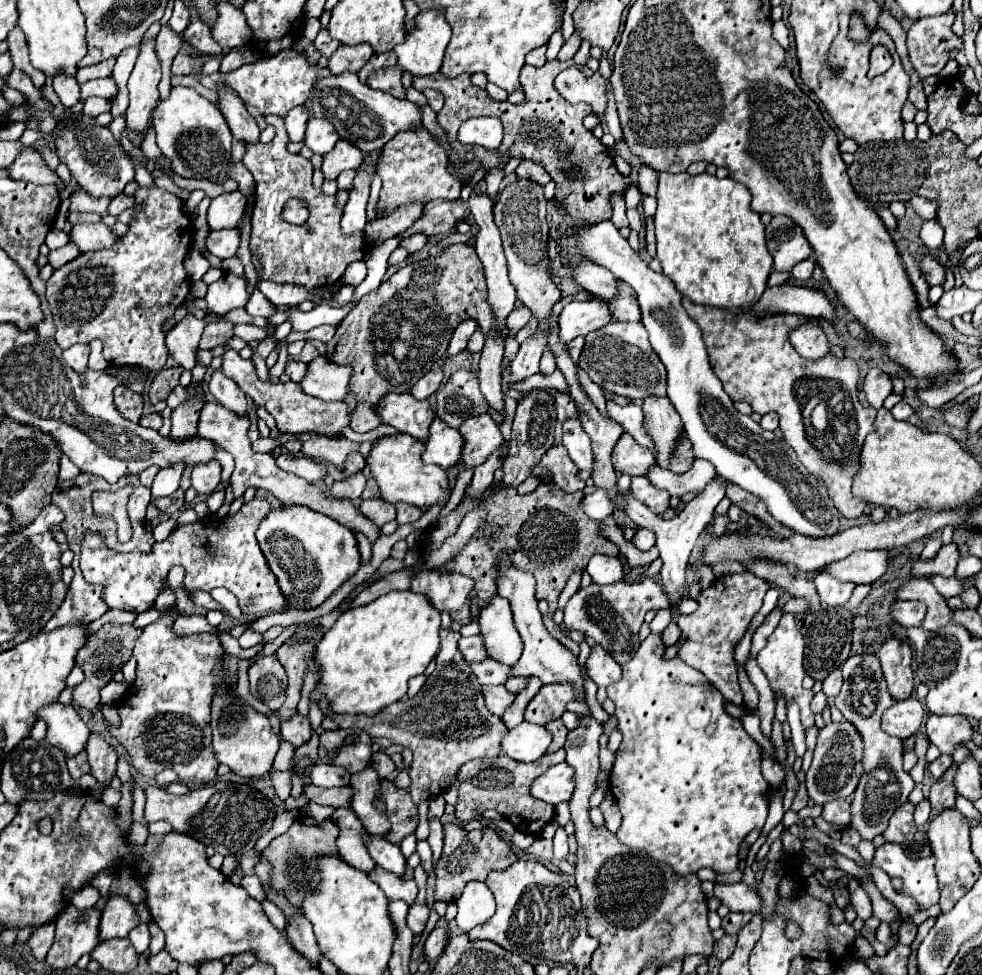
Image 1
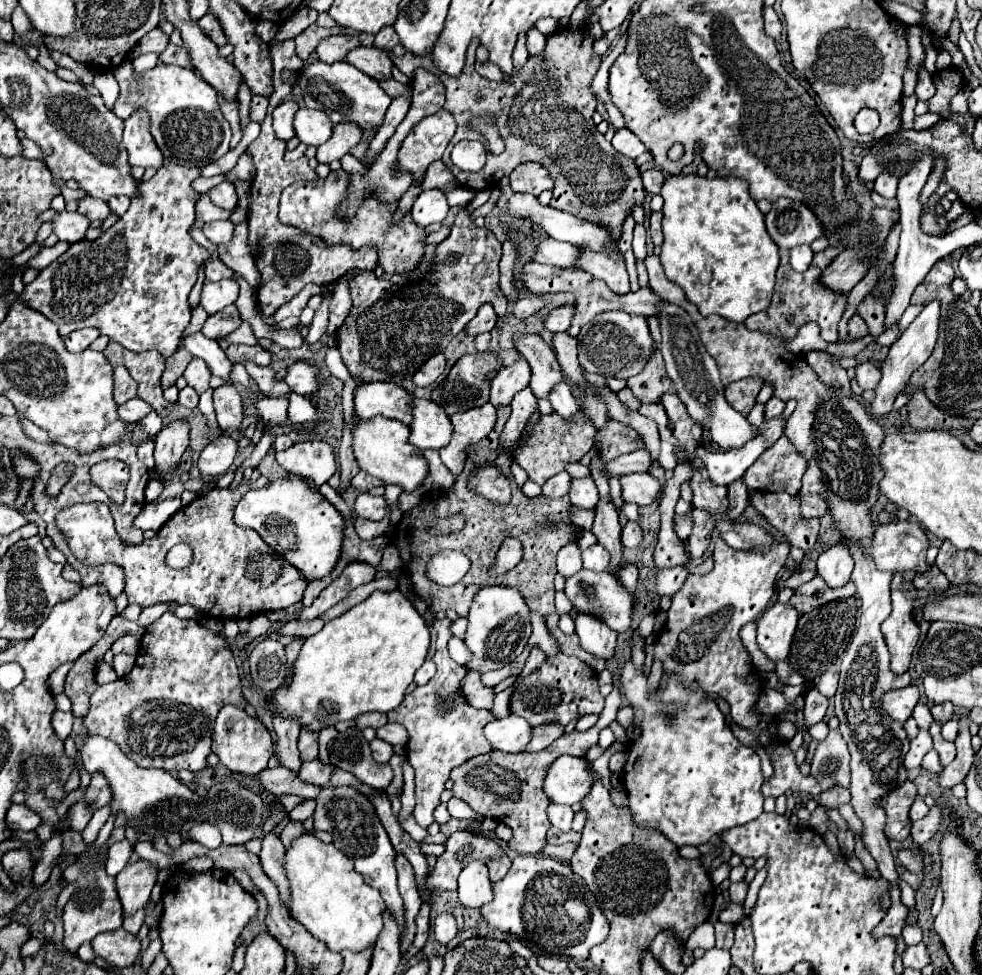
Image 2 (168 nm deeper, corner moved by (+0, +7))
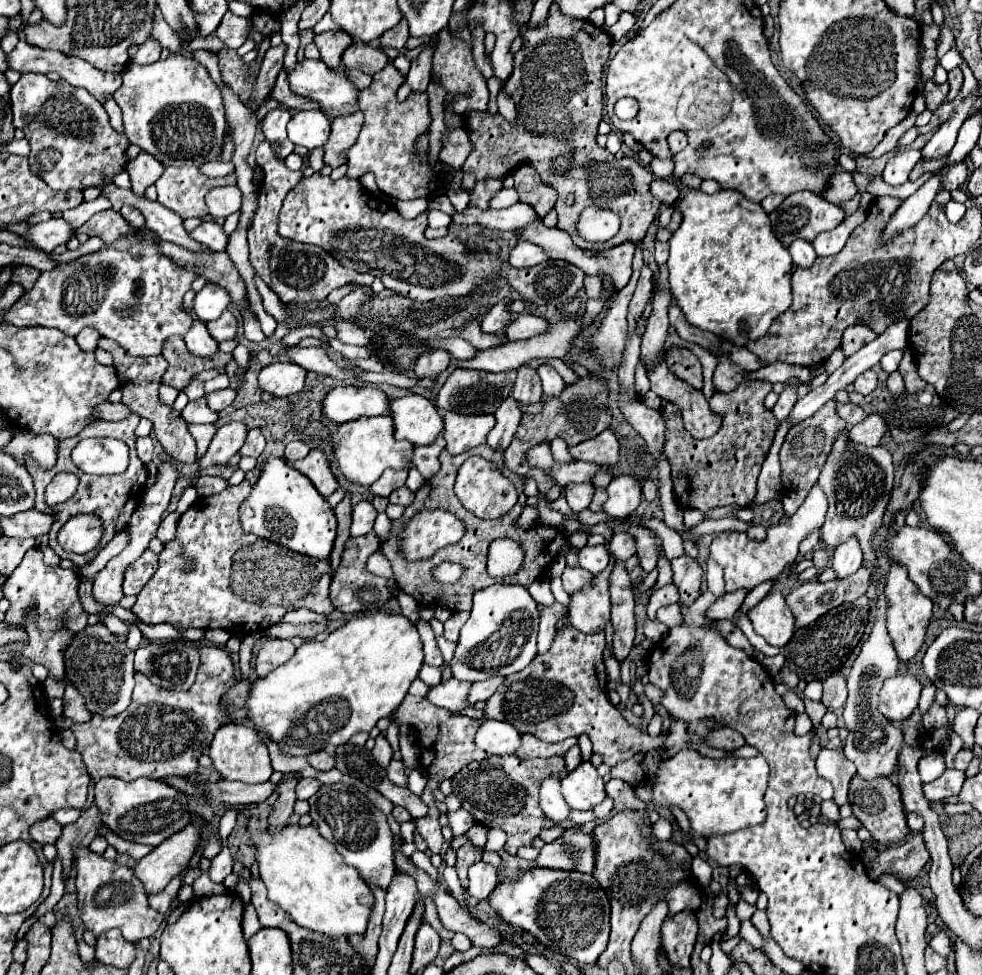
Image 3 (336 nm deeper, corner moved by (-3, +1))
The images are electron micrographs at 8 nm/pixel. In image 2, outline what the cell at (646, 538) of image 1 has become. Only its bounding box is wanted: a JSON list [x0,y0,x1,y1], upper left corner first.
[621,521,643,547]

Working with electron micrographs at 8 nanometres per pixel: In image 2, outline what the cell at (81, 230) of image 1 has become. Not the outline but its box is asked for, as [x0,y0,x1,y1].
[51,211,89,243]

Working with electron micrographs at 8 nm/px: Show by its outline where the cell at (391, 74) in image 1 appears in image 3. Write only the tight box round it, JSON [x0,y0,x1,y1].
[342,43,390,75]

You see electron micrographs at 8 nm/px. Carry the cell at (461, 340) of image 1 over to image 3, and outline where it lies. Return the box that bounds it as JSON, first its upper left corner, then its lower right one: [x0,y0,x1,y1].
[482,303,510,333]

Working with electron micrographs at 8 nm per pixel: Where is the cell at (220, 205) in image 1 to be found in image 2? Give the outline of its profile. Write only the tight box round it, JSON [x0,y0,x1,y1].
[207,181,237,209]

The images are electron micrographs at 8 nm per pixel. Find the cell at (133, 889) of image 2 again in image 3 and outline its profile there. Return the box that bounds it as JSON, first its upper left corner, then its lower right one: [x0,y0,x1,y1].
[134,821,198,895]

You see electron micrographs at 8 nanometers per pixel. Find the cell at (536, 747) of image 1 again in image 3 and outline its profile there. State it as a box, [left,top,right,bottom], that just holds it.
[476,721,520,755]

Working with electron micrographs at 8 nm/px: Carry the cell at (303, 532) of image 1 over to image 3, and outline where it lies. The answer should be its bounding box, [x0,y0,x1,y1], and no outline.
[240,459,336,559]

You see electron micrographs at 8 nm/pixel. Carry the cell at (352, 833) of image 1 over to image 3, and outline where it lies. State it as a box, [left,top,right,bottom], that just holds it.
[310,783,396,889]

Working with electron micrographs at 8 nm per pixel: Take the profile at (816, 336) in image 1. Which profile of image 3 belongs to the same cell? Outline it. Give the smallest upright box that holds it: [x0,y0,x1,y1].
[836,401,866,425]

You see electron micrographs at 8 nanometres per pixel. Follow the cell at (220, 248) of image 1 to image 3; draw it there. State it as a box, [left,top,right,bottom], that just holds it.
[190,223,230,251]

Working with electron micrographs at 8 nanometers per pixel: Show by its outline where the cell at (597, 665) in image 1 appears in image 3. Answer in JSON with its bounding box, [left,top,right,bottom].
[570,563,612,633]

